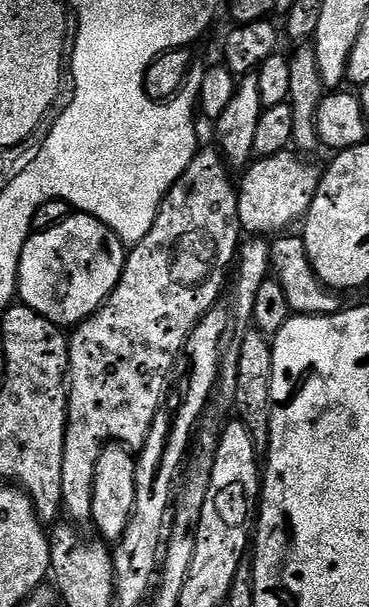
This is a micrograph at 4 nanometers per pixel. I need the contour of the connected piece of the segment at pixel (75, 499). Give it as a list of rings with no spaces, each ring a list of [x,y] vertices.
[[[202,146],[198,150],[197,154],[193,156],[191,165],[187,165],[187,169],[183,169],[179,181],[175,181],[175,185],[171,185],[171,189],[166,193],[165,200],[161,202],[161,208],[157,210],[155,225],[151,225],[151,233],[147,233],[147,237],[143,237],[143,241],[132,244],[131,250],[126,254],[125,268],[119,277],[119,285],[115,285],[115,289],[109,294],[105,304],[91,318],[84,319],[83,322],[72,328],[71,334],[68,336],[69,373],[67,376],[67,390],[69,393],[69,411],[67,413],[67,425],[65,426],[65,444],[63,445],[63,497],[61,498],[61,506],[64,514],[66,516],[69,514],[70,517],[68,516],[68,518],[74,524],[88,524],[92,520],[93,474],[95,473],[95,465],[101,456],[101,450],[108,443],[120,445],[126,449],[139,449],[145,444],[145,438],[153,424],[153,418],[156,417],[158,411],[162,410],[163,404],[166,402],[165,390],[169,387],[169,374],[172,373],[177,358],[179,360],[182,358],[186,339],[193,332],[198,321],[213,306],[218,304],[220,299],[217,298],[220,297],[221,290],[224,287],[226,290],[227,272],[234,266],[237,249],[243,239],[243,228],[239,221],[239,205],[237,204],[237,187],[235,186],[235,179],[232,179],[229,174],[231,174],[230,168],[216,146]]]

